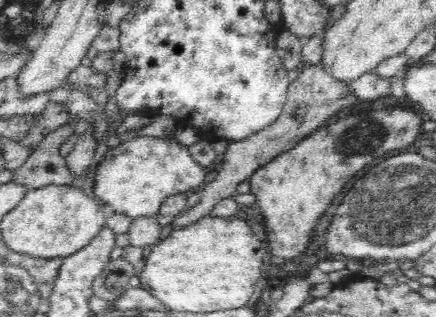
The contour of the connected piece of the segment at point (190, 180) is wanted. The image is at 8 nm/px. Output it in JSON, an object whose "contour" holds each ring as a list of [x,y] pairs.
{"contour":[[[134,136],[129,140],[120,138],[120,144],[112,146],[96,166],[92,196],[100,205],[112,206],[115,214],[126,216],[130,220],[154,216],[159,214],[162,204],[170,196],[199,187],[207,173],[190,157],[184,145],[176,140],[150,136]]]}

